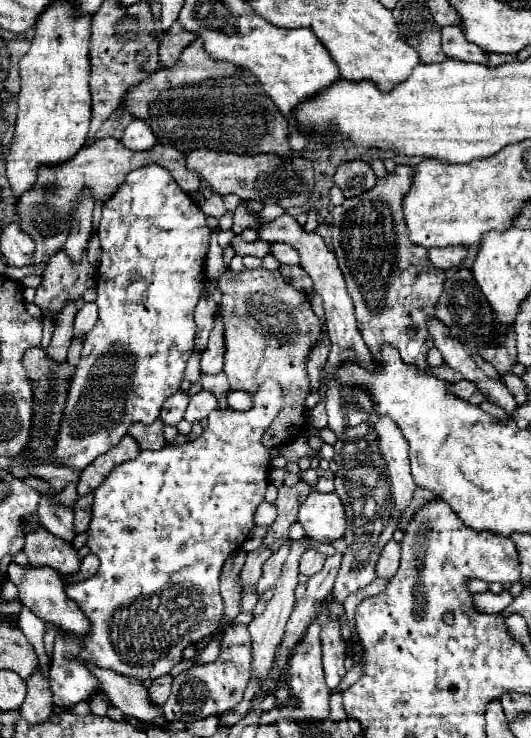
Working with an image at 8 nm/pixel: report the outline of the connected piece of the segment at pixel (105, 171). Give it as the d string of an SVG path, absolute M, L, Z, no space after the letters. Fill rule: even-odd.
M103 138L83 146L69 162L63 162L57 166L39 166L37 184L43 186L43 198L37 196L37 202L29 204L29 192L25 192L21 196L21 202L15 202L15 214L19 218L21 230L25 230L25 234L29 234L37 244L31 264L47 262L57 250L63 248L63 244L69 238L69 222L73 218L73 210L77 210L77 202L81 200L83 190L89 190L95 202L105 204L105 200L109 200L111 194L115 194L117 188L125 182L125 176L131 170L145 164L159 164L167 168L177 180L177 184L185 188L185 192L195 192L199 188L199 176L187 172L185 168L185 154L175 150L173 146L163 146L163 144L155 144L151 150L145 150L145 152L133 152L133 150L127 150L115 138ZM49 184L55 186L51 192L49 192Z

